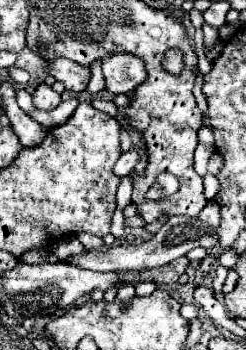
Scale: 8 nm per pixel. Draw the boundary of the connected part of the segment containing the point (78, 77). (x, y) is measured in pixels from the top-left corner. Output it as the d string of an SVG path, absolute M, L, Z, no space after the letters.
M58 57L52 61L46 61L46 65L50 69L50 75L54 75L54 79L58 79L66 85L66 91L80 93L86 89L88 81L90 81L90 69L86 65L70 61L70 59Z

